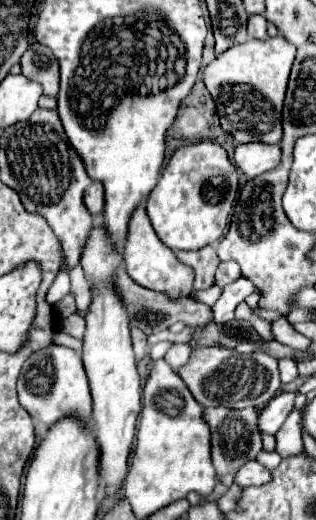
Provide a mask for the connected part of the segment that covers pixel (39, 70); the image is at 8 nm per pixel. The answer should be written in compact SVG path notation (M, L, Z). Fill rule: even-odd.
M31 44L21 58L21 70L29 80L41 82L45 94L55 96L59 92L59 64L47 46Z

